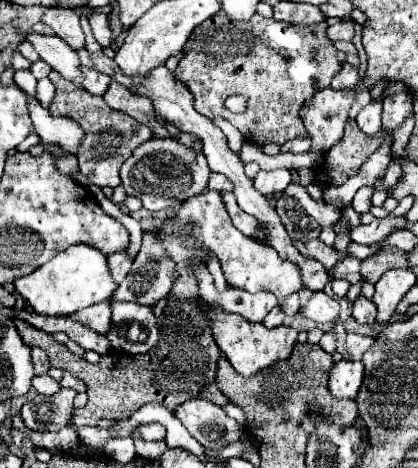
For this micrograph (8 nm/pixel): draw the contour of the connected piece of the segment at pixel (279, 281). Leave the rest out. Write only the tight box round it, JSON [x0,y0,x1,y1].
[165,192,305,300]

